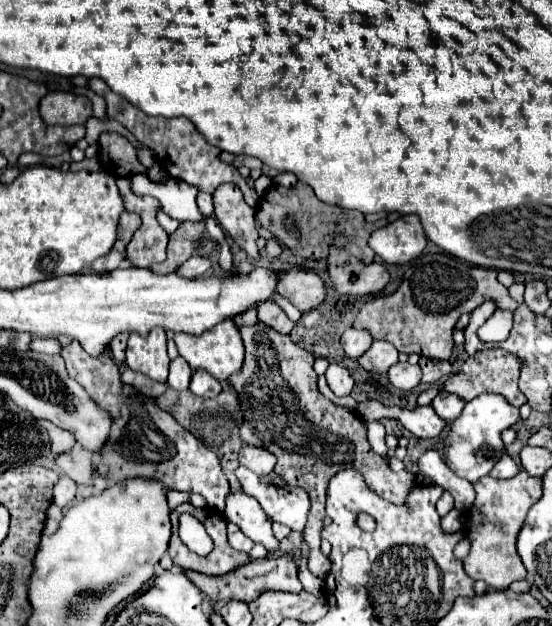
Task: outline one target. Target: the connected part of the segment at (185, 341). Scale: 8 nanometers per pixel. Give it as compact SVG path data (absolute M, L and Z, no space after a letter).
M226 319L224 323L204 331L204 335L200 337L192 337L186 333L176 333L174 337L178 353L188 361L188 365L196 371L196 369L206 369L208 373L212 373L218 381L226 381L230 375L238 373L244 361L244 345L240 339L240 331L234 325L234 321Z

